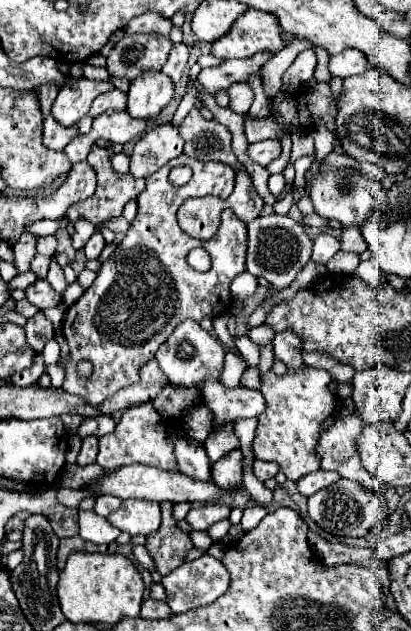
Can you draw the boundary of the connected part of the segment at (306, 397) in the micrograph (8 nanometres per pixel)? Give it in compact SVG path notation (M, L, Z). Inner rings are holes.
M301 366L287 368L283 376L267 372L261 376L259 392L265 398L265 410L257 416L257 432L253 440L253 454L257 460L273 460L281 466L289 480L299 480L301 476L321 468L321 458L317 458L317 442L321 436L321 426L333 416L337 398L329 390L331 378L327 370Z

